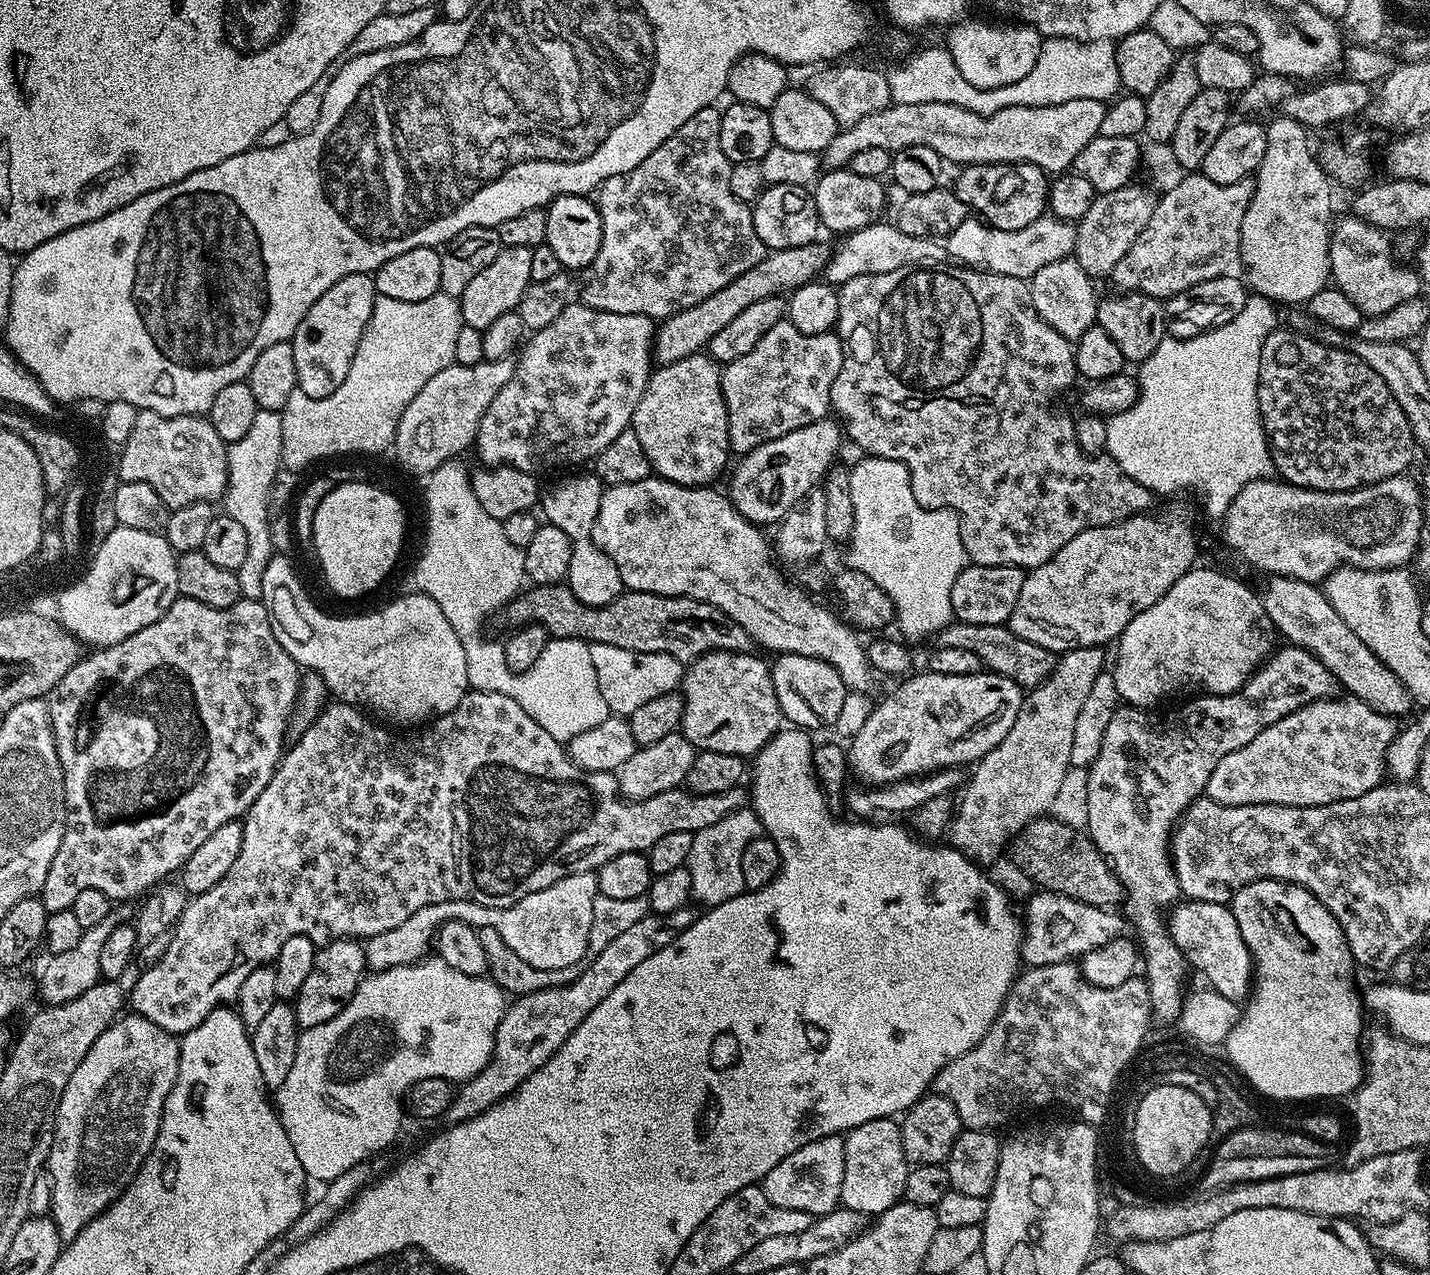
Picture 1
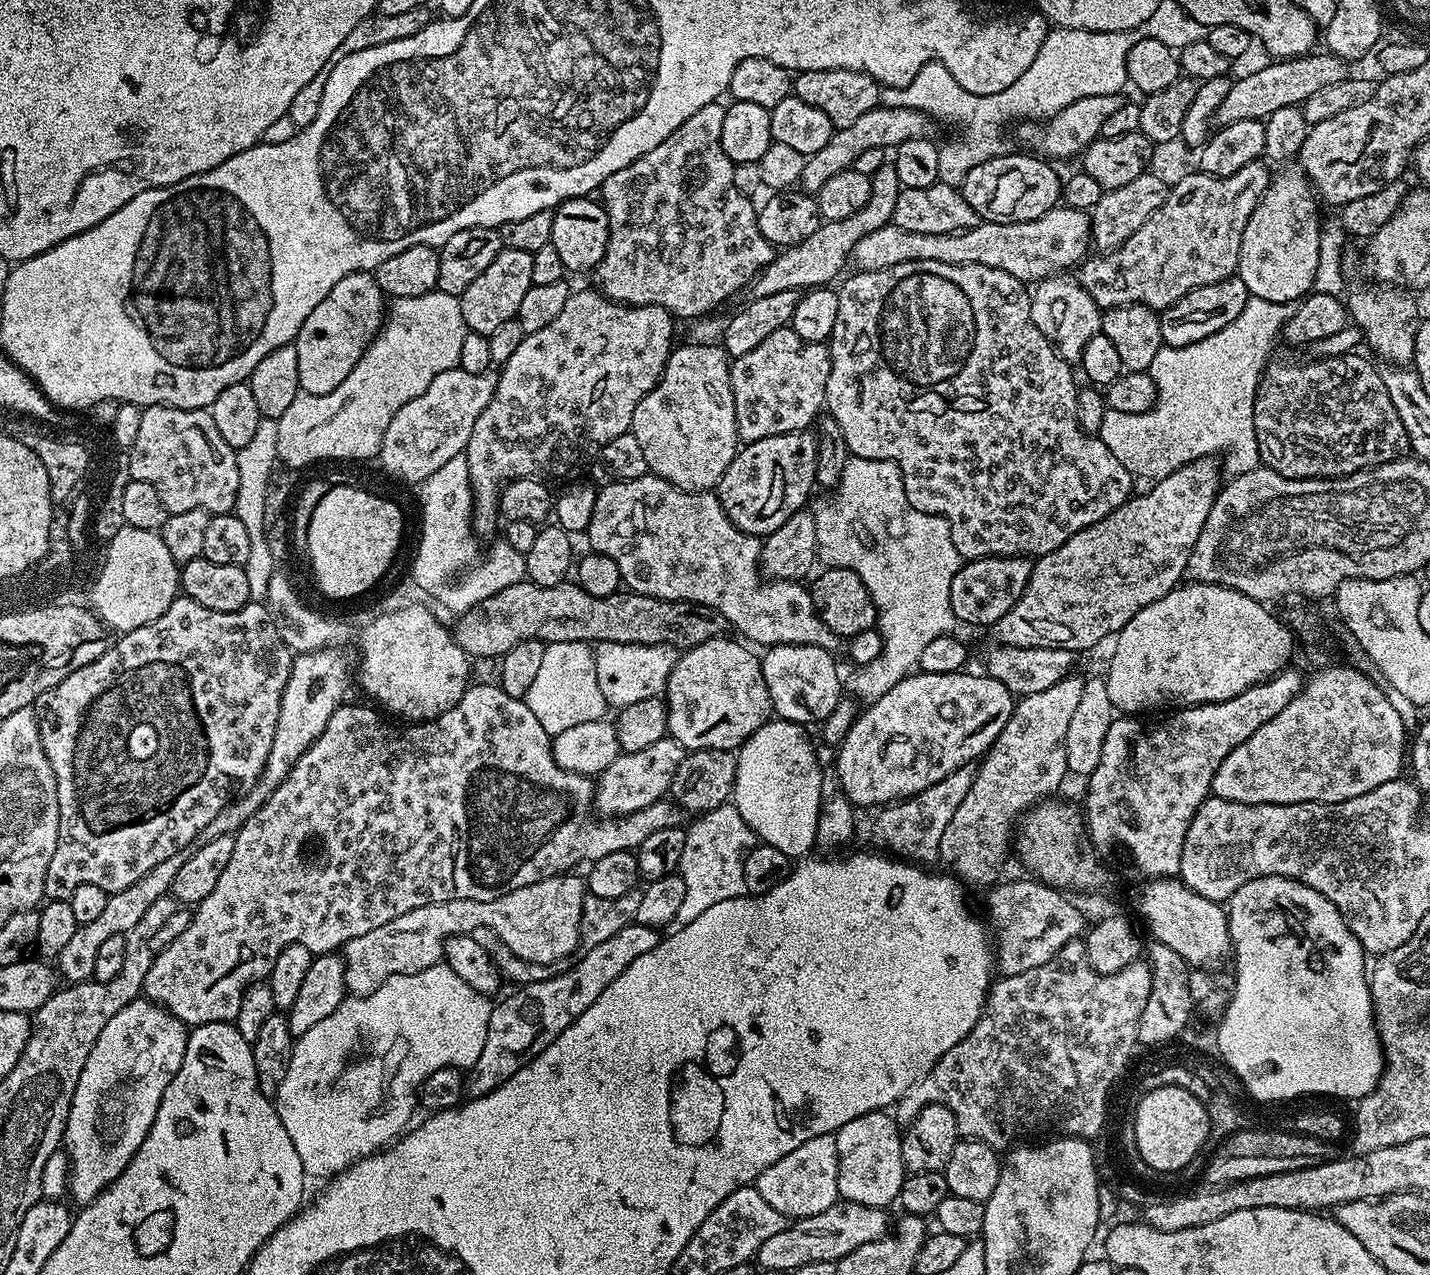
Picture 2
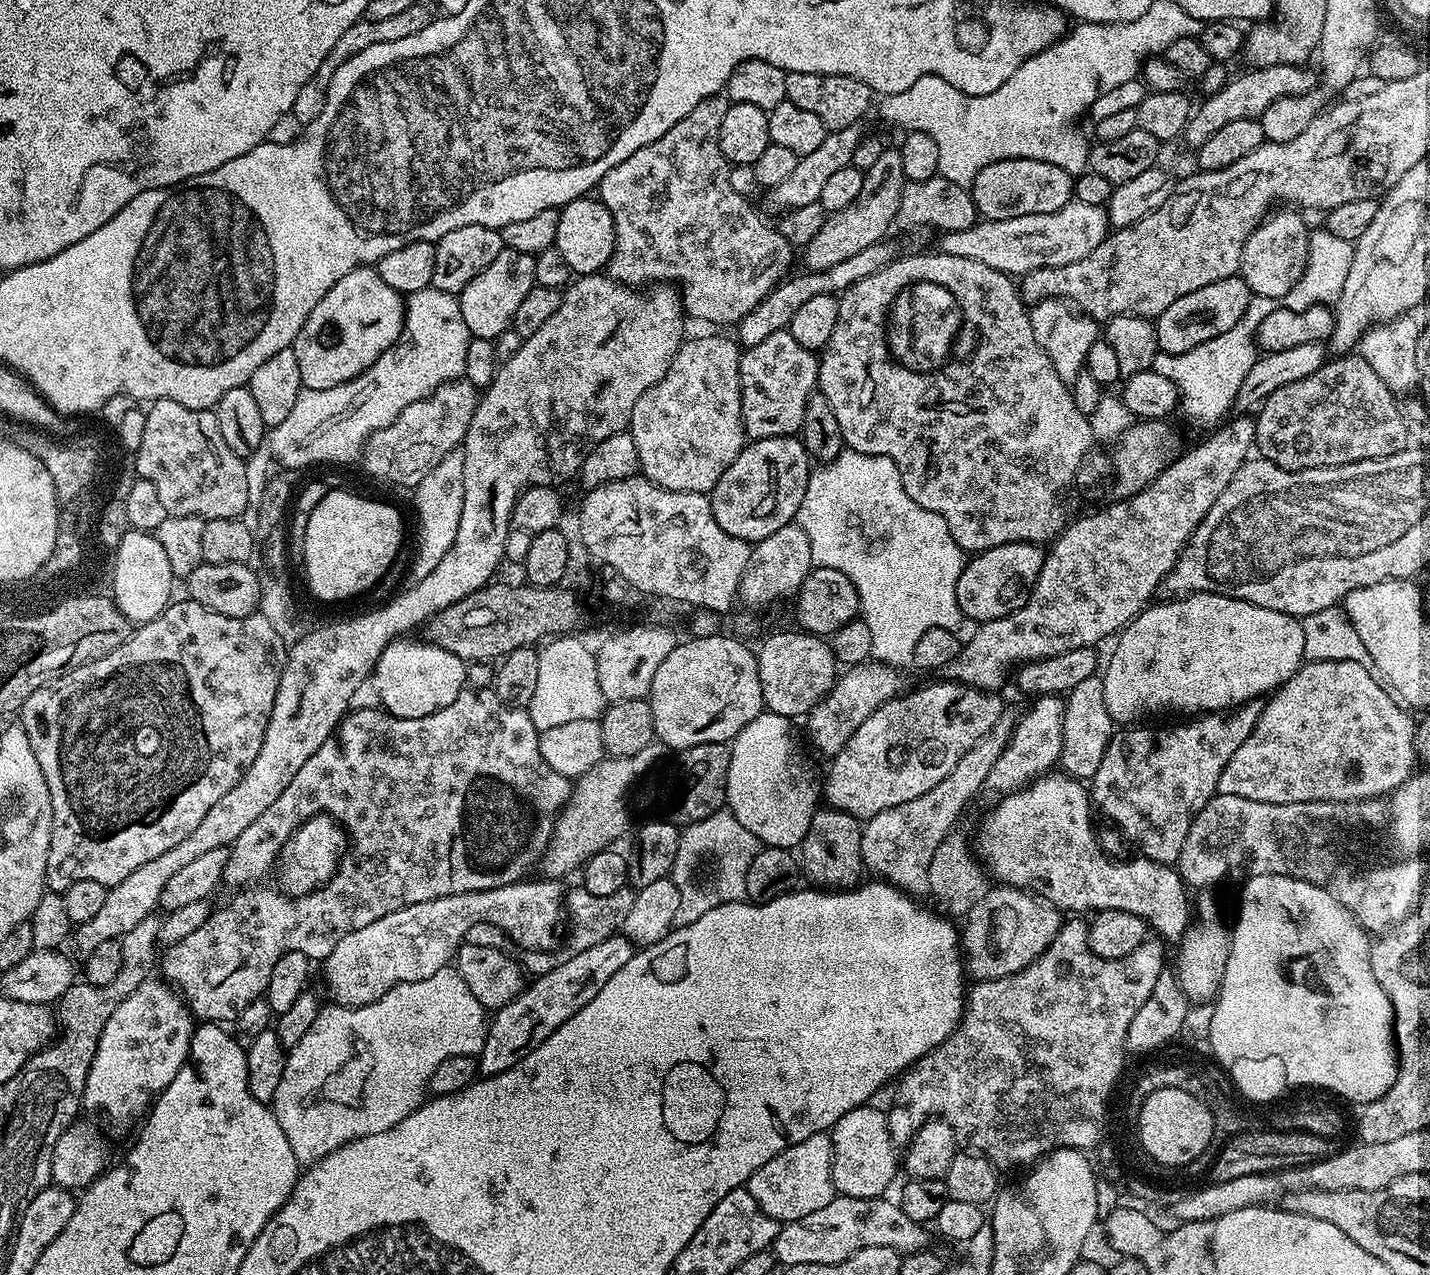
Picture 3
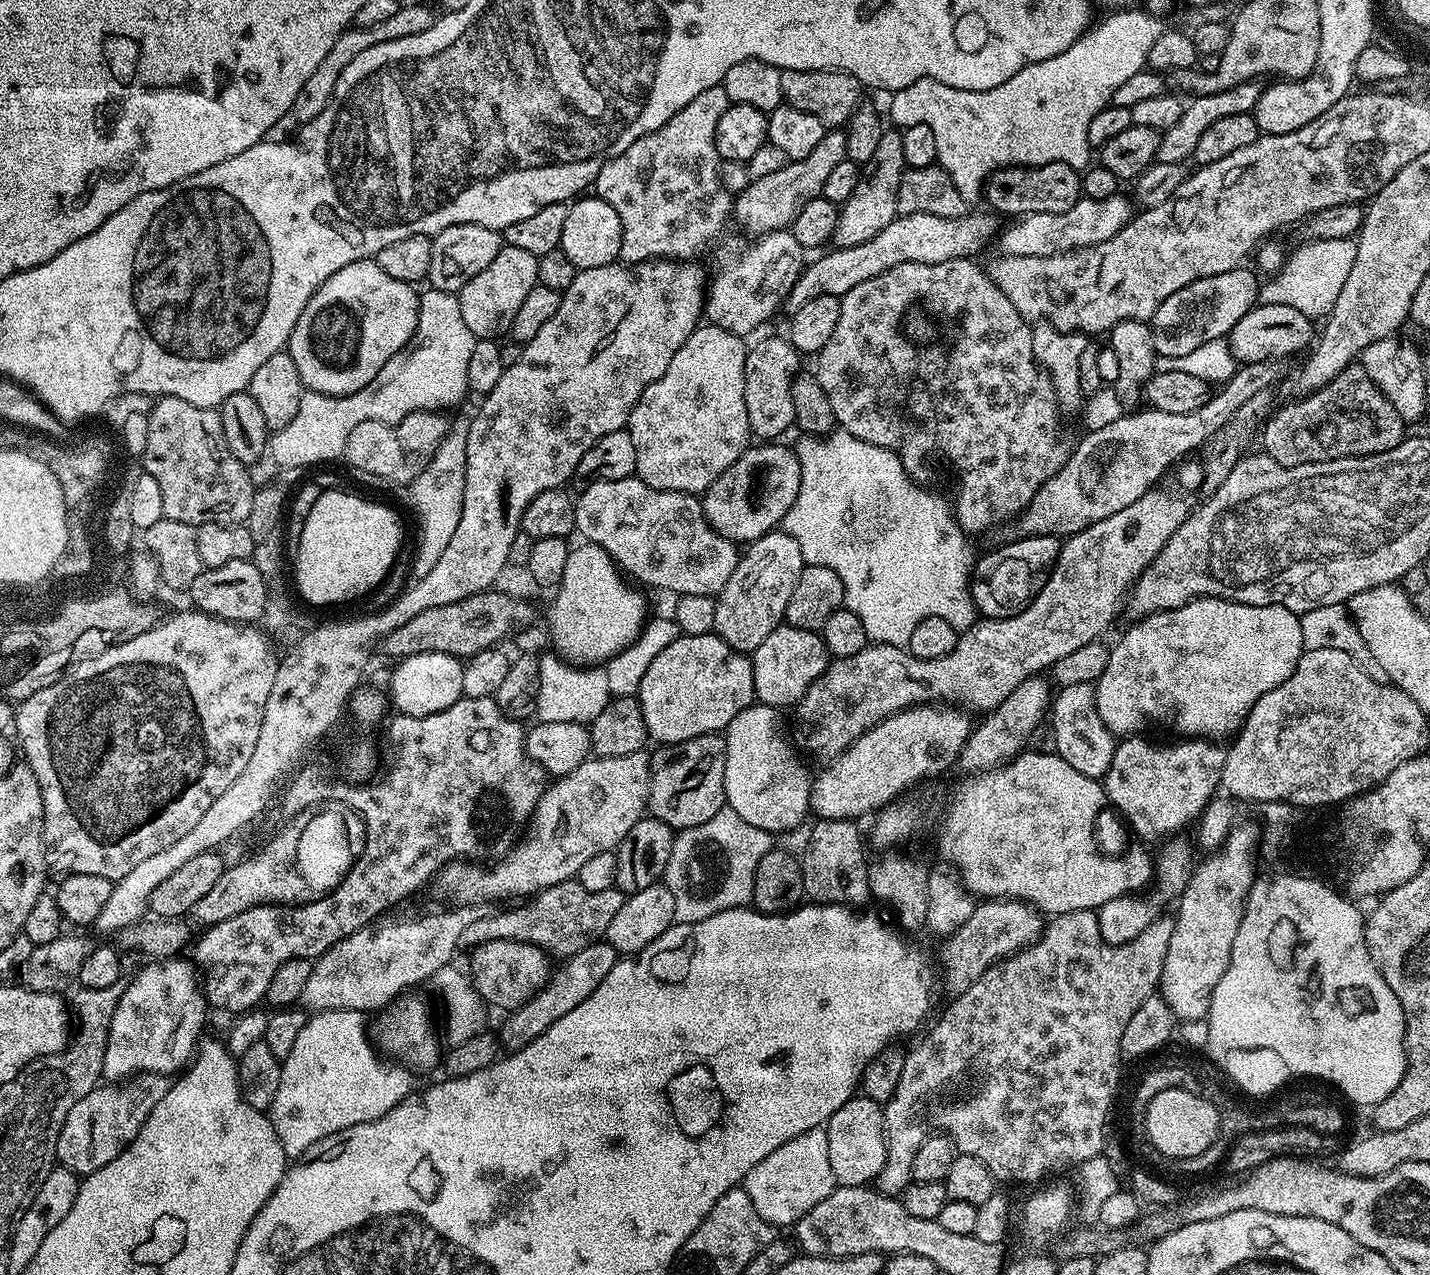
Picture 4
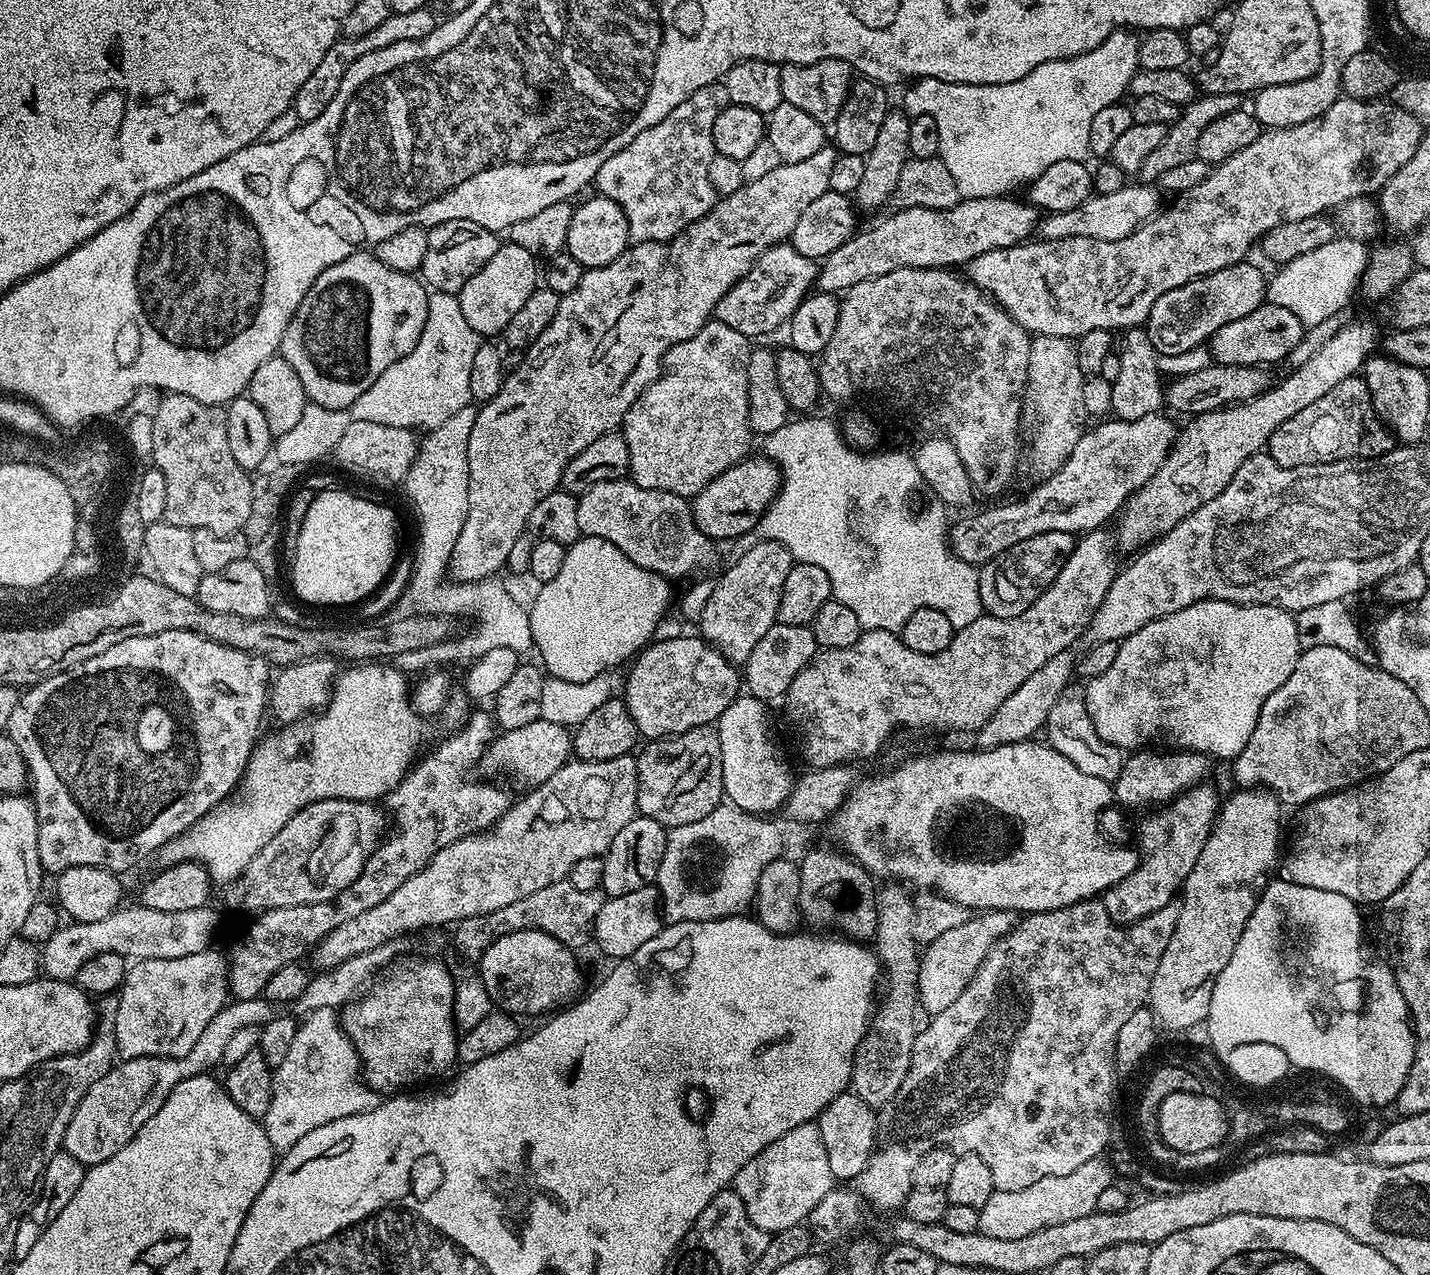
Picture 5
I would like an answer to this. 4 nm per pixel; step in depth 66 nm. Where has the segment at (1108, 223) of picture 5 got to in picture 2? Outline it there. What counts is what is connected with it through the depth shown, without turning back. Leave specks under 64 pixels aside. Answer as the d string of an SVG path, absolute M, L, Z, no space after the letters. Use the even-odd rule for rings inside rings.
M1057 206L1042 214L1042 218L1034 218L1030 222L978 222L973 228L950 235L903 231L897 224L890 223L874 230L874 234L866 234L866 238L854 246L851 263L856 264L855 267L861 272L873 272L918 260L981 264L994 270L1006 270L1006 274L1025 282L1039 282L1046 276L1075 269L1089 255L1088 248L1090 249L1089 213L1077 208Z

